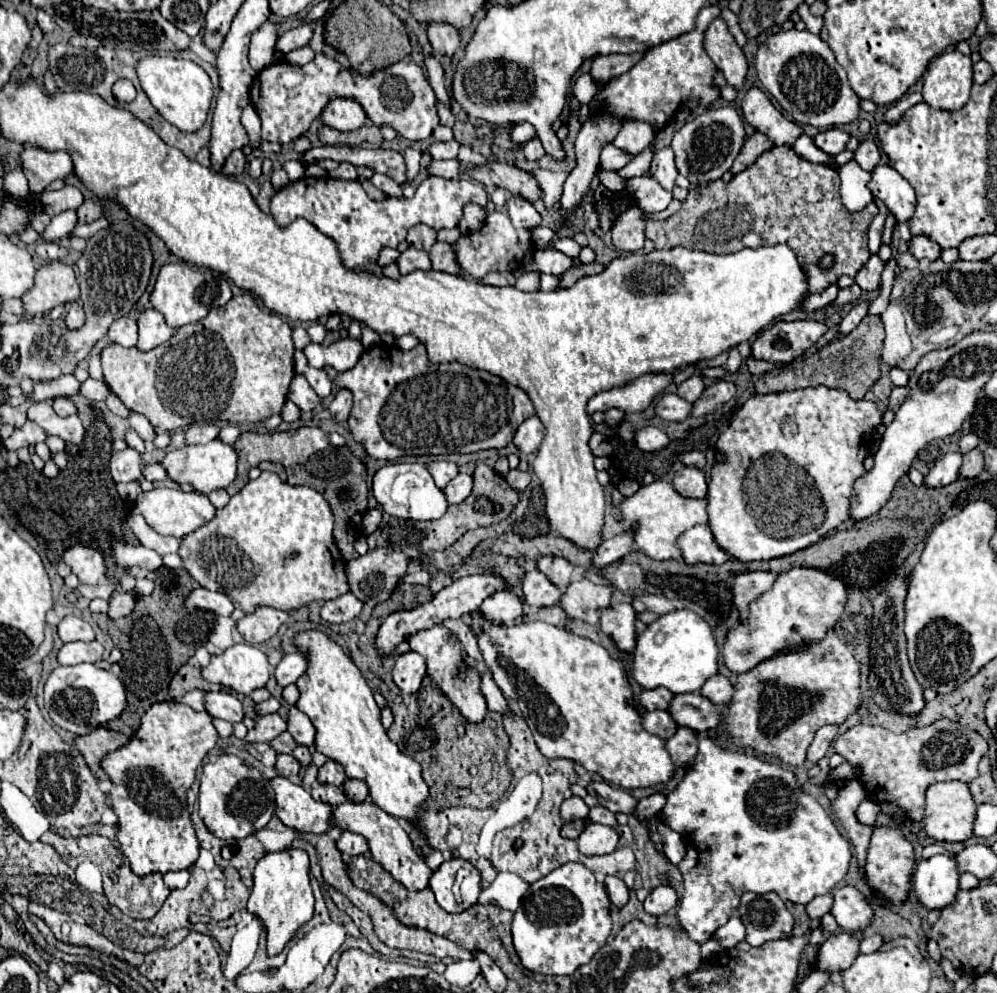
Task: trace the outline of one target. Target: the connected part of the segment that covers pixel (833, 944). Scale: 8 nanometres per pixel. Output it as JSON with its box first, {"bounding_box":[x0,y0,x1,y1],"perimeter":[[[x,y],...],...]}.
{"bounding_box":[815,931,861,973],"perimeter":[[[847,931],[833,933],[821,945],[815,969],[829,971],[829,973],[837,973],[837,971],[849,969],[853,965],[855,957],[859,955],[859,943],[861,941],[853,933],[847,933]]]}

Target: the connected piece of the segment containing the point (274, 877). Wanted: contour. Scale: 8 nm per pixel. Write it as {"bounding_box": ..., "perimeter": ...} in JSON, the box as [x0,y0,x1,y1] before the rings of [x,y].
{"bounding_box":[247,849,313,955],"perimeter":[[[281,849],[265,853],[253,873],[255,885],[247,903],[249,913],[257,915],[267,931],[267,953],[277,955],[297,929],[313,917],[313,891],[309,883],[309,855],[303,849]]]}

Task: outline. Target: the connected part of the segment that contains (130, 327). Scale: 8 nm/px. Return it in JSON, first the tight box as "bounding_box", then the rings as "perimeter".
{"bounding_box":[109,317,137,347],"perimeter":[[[121,317],[117,319],[111,327],[109,327],[109,339],[117,345],[123,345],[123,347],[135,347],[137,345],[137,321],[131,319],[131,317]]]}

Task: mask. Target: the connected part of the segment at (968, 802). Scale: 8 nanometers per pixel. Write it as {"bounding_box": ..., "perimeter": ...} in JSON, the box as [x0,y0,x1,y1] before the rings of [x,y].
{"bounding_box":[925,781,975,841],"perimeter":[[[945,781],[933,783],[927,789],[927,809],[925,809],[925,831],[935,841],[967,841],[973,837],[973,823],[975,823],[975,801],[971,797],[969,785],[963,781]]]}

